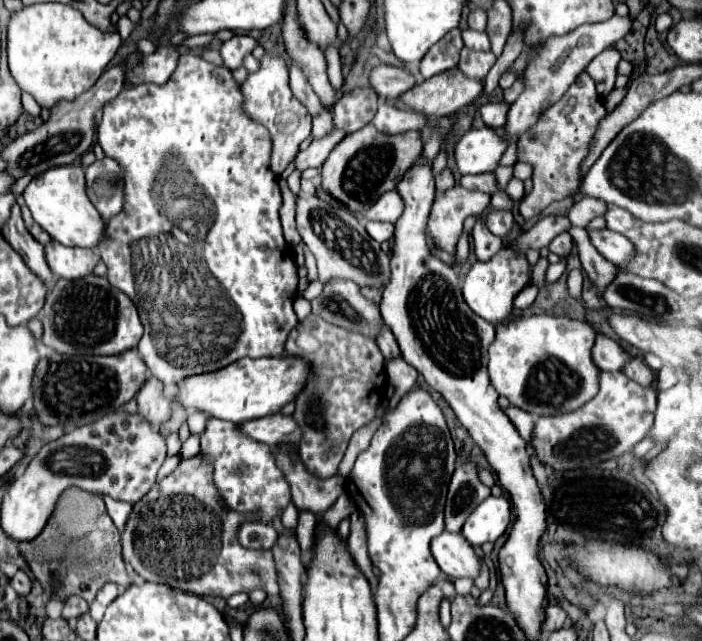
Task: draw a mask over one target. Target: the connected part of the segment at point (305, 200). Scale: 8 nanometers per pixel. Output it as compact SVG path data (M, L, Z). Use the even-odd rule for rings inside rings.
M298 197L296 199L296 227L306 243L306 247L314 253L318 263L320 281L330 281L334 277L350 279L362 285L386 287L390 281L390 257L380 249L364 229L364 225L348 211L328 205L318 197Z

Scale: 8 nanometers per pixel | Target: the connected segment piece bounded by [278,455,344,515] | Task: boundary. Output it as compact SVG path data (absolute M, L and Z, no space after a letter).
M284 455L278 457L278 465L284 469L292 485L292 501L300 511L324 515L334 505L338 495L344 493L344 477L340 475L316 479L304 469L302 463L294 463Z

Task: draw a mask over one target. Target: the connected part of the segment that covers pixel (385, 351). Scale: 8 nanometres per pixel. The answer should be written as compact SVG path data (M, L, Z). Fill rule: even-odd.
M384 321L380 323L380 333L378 333L378 337L376 337L376 343L378 343L378 347L380 347L380 351L382 351L382 355L384 355L386 359L400 355L398 343L396 343L392 331L388 329L388 325L384 325Z

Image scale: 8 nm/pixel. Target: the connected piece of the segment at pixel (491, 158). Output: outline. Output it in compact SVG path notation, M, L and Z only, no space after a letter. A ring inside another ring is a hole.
M470 129L454 143L454 159L460 175L488 173L498 167L498 161L508 143L494 129Z

